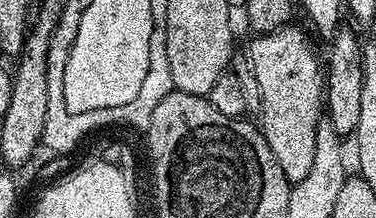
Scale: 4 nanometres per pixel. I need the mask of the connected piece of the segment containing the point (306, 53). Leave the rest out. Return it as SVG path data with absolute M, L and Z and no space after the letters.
M294 26L255 34L248 53L263 98L260 130L291 184L308 177L316 153L316 125L324 118L324 67L309 37Z

